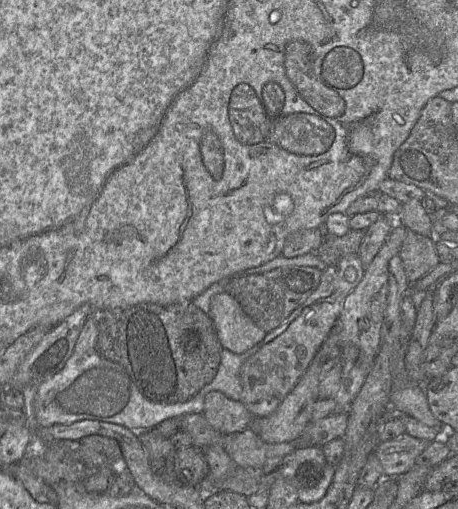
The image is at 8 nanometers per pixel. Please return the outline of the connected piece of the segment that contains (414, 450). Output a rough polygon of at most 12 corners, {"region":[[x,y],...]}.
{"region":[[403,434],[378,443],[373,453],[384,477],[414,467],[429,444]]}

